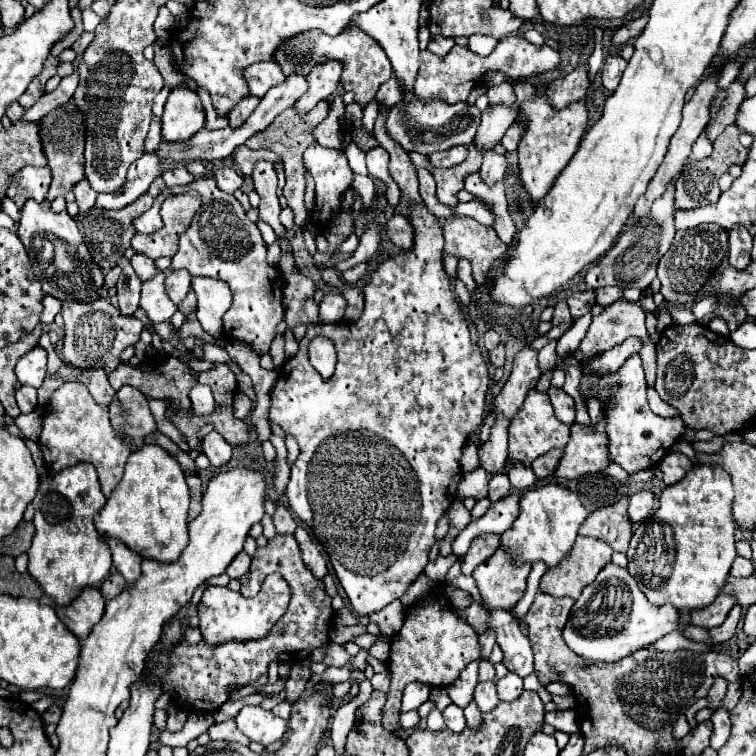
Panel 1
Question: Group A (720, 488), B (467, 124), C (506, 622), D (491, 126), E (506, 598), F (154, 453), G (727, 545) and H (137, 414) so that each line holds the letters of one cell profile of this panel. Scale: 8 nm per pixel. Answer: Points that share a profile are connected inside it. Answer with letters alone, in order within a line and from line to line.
A G
B
C
D
E
F
H

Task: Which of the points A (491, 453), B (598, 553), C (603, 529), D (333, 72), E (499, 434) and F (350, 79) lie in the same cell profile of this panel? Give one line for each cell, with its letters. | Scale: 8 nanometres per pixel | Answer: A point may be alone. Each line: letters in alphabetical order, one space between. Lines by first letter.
A E
B
C
D
F

